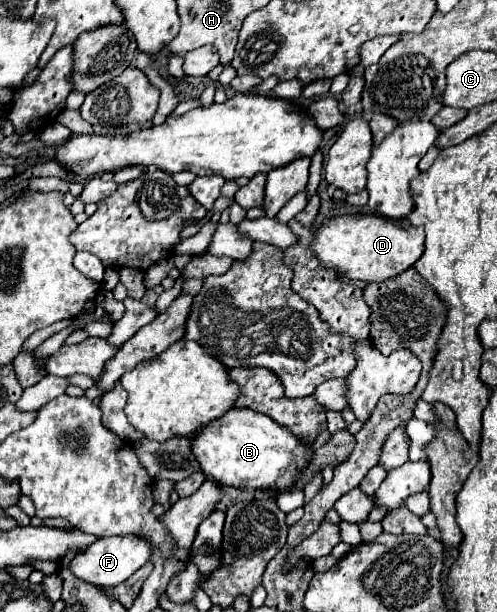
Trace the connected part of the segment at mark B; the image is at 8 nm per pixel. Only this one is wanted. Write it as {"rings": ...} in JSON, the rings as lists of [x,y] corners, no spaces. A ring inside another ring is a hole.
{"rings":[[[231,407],[225,415],[207,423],[205,431],[199,431],[191,439],[191,451],[195,451],[195,459],[199,459],[199,467],[207,477],[213,477],[221,485],[239,489],[291,487],[295,483],[295,475],[307,467],[313,455],[309,445],[271,421],[271,417],[237,407]]]}

